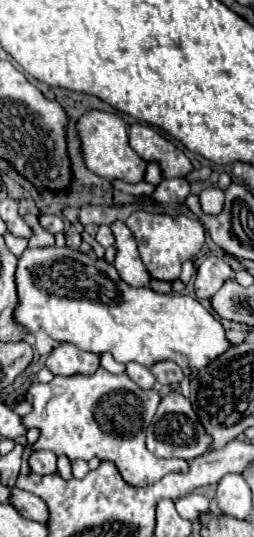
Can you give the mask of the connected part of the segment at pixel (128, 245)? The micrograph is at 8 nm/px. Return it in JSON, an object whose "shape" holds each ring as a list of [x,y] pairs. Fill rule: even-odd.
{"shape":[[[114,221],[110,227],[116,237],[118,253],[116,253],[114,267],[116,267],[118,275],[132,287],[146,287],[150,281],[150,273],[144,269],[144,265],[140,261],[138,247],[136,247],[136,241],[134,241],[130,229],[122,221]]]}

